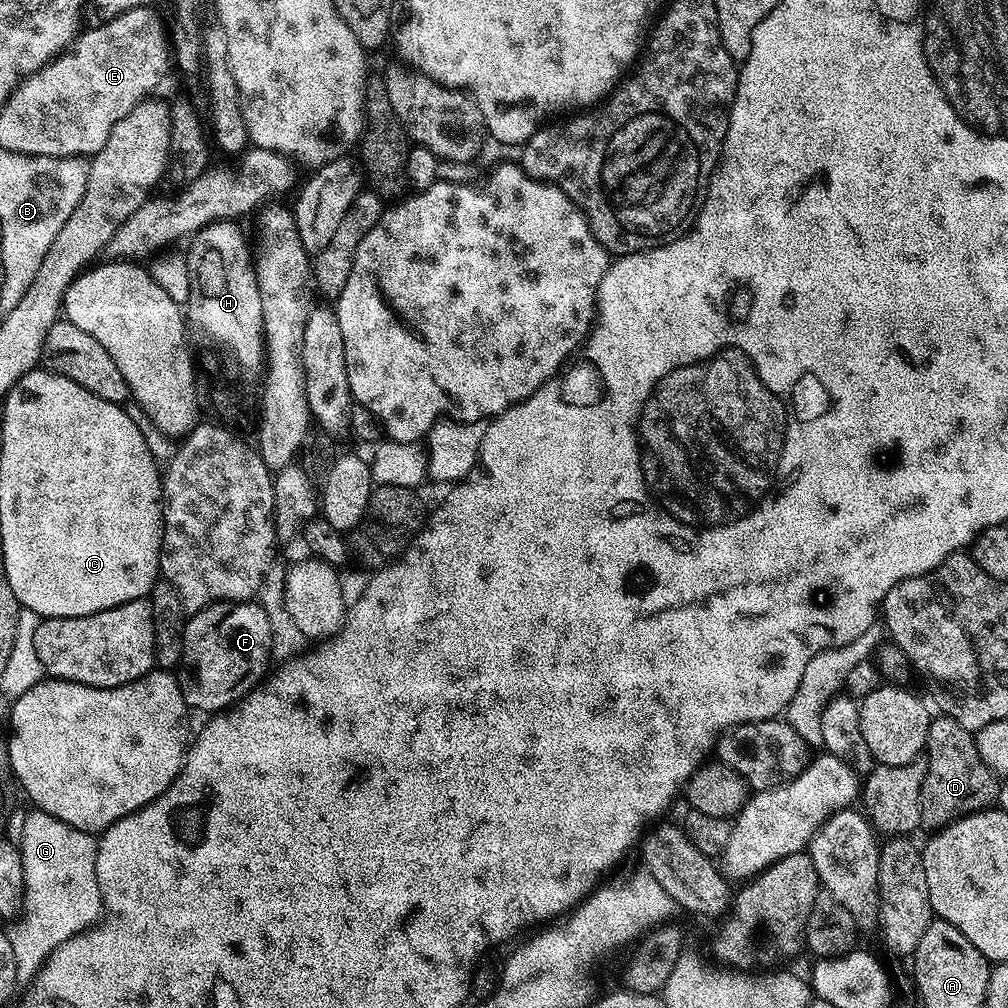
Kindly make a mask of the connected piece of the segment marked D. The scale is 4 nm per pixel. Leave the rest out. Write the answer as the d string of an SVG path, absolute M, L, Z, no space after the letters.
M937 715L931 726L928 727L928 737L924 743L928 758L928 769L926 778L922 782L922 814L920 823L928 830L939 830L946 825L952 824L955 820L960 820L964 816L971 816L972 813L987 810L997 803L998 800L998 777L991 772L982 762L976 750L976 737L971 732L967 732L958 722L954 722L948 716Z

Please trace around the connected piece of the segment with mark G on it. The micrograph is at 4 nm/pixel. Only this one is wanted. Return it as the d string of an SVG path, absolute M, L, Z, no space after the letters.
M31 811L20 824L18 839L24 875L23 907L17 924L7 929L20 982L31 981L55 948L93 927L104 911L96 873L97 837L45 812Z

